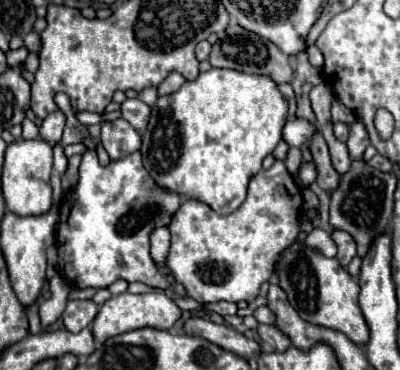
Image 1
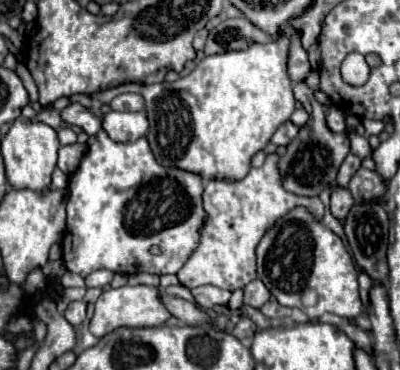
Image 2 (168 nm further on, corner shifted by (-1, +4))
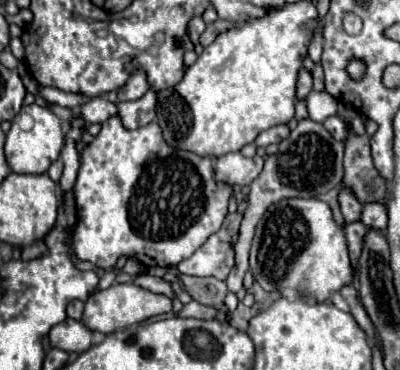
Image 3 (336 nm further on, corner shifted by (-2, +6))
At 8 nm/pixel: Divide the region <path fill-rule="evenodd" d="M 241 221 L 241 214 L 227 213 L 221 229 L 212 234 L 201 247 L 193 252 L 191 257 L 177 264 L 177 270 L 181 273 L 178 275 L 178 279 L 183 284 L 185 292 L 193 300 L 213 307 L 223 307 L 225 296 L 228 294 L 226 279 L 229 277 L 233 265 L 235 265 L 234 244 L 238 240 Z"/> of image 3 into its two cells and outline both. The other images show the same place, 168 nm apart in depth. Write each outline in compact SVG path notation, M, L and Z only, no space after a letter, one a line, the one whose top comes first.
M227 213L221 229L212 234L191 257L177 264L181 274L206 277L213 276L226 281L235 265L234 244L238 240L242 215Z
M179 274L178 279L193 300L213 307L223 307L225 296L228 294L226 281L213 276L198 277L187 274Z

